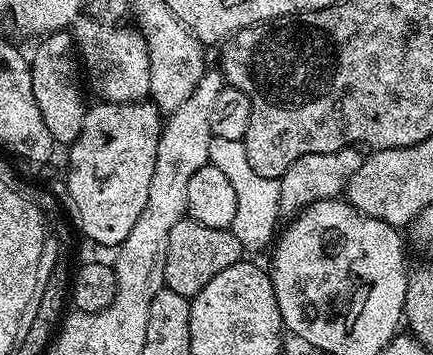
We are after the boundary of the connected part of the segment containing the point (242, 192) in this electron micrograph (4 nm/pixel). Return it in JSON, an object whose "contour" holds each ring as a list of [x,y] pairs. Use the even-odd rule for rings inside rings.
{"contour":[[[212,137],[207,159],[210,165],[219,168],[228,177],[229,184],[233,186],[233,192],[237,194],[237,215],[233,215],[230,228],[231,233],[237,235],[237,243],[241,243],[241,247],[248,254],[261,252],[267,244],[268,248],[277,231],[275,224],[281,220],[279,212],[281,187],[278,180],[265,175],[257,175],[257,171],[249,167],[249,155],[245,155],[243,142],[237,139]]]}

